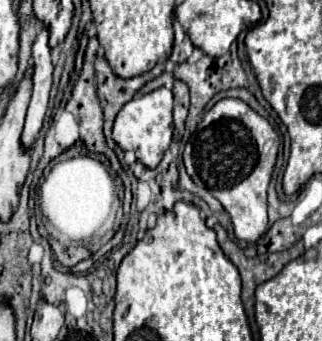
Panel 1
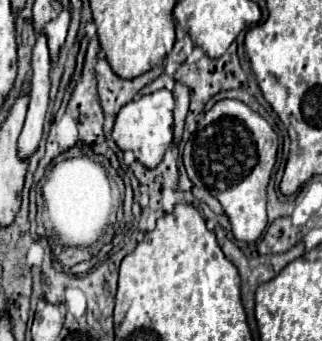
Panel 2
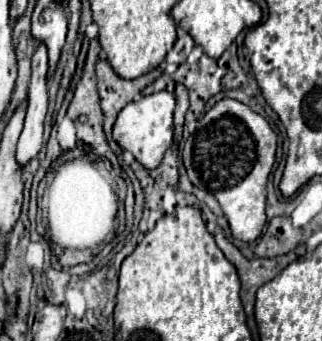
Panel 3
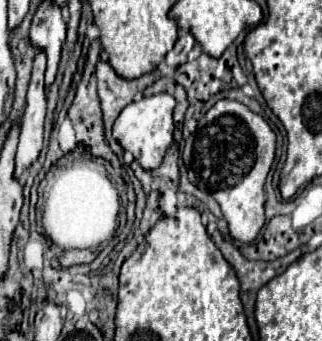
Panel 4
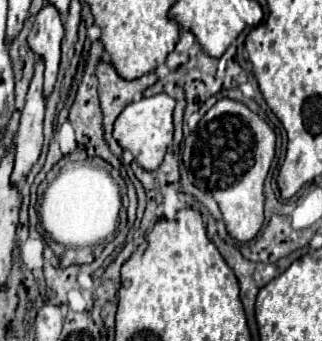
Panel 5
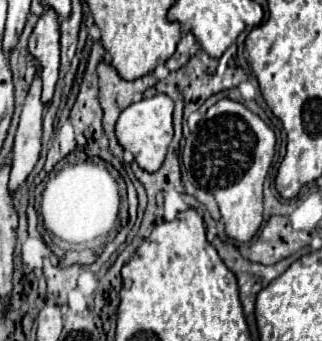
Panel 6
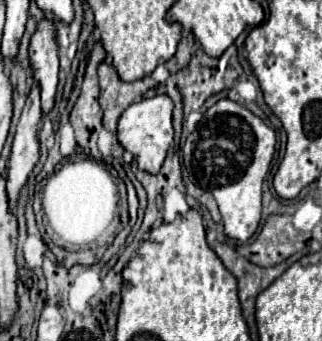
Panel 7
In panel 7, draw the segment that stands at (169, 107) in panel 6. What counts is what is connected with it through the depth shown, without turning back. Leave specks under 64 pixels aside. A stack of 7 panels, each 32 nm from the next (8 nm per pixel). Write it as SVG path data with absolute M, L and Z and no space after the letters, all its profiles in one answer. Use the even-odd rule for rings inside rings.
M158 94L154 98L144 98L140 102L134 102L122 112L118 120L118 142L122 144L124 150L128 150L134 156L138 168L148 174L156 174L160 170L166 158L166 152L170 148L170 142L174 138L172 110L174 110L174 104L170 96Z

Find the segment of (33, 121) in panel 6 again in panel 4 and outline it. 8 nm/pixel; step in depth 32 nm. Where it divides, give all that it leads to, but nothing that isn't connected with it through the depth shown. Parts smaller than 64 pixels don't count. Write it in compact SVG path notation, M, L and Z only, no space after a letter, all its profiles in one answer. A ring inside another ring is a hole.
M36 52L32 66L32 80L28 88L26 108L20 126L20 142L16 152L16 176L20 176L42 150L42 126L46 116L46 82L44 82L44 52Z

